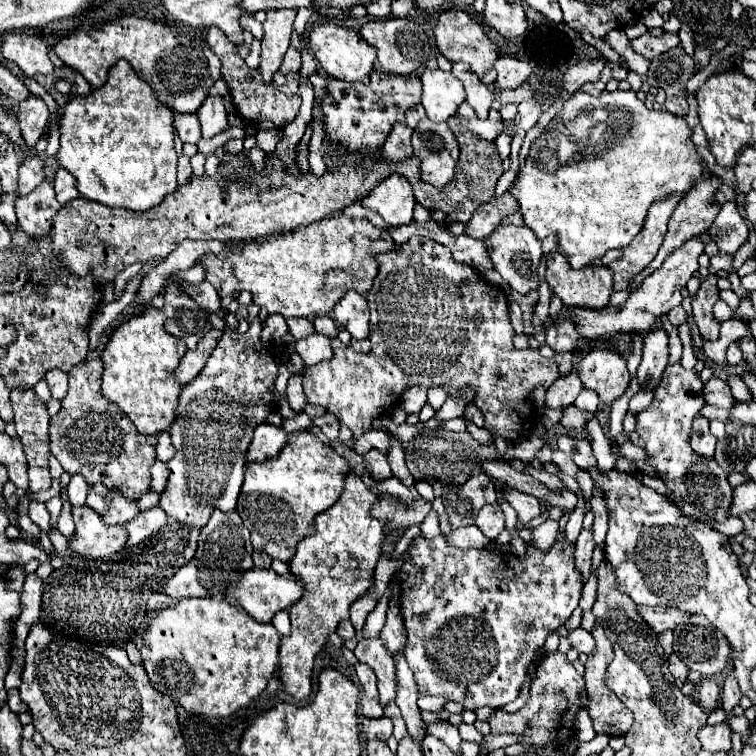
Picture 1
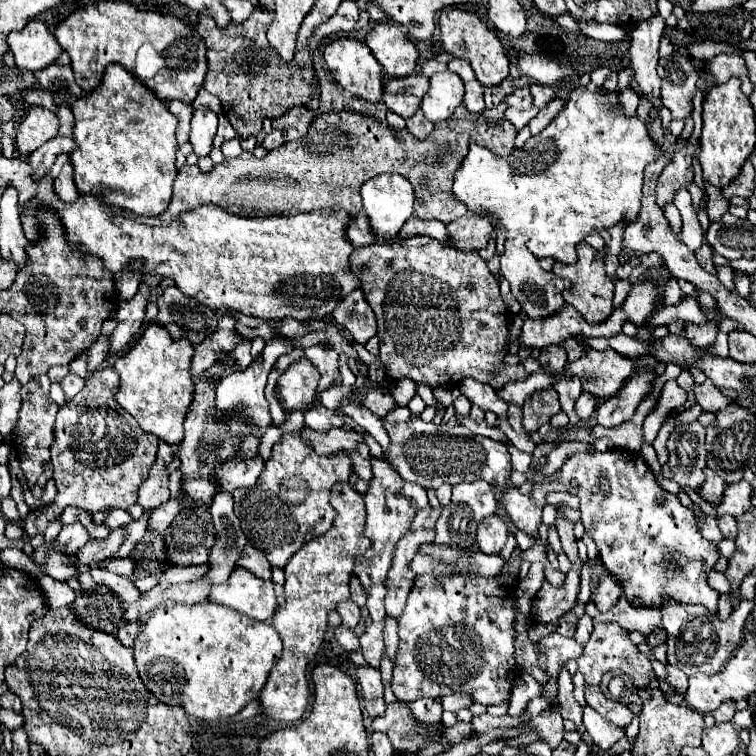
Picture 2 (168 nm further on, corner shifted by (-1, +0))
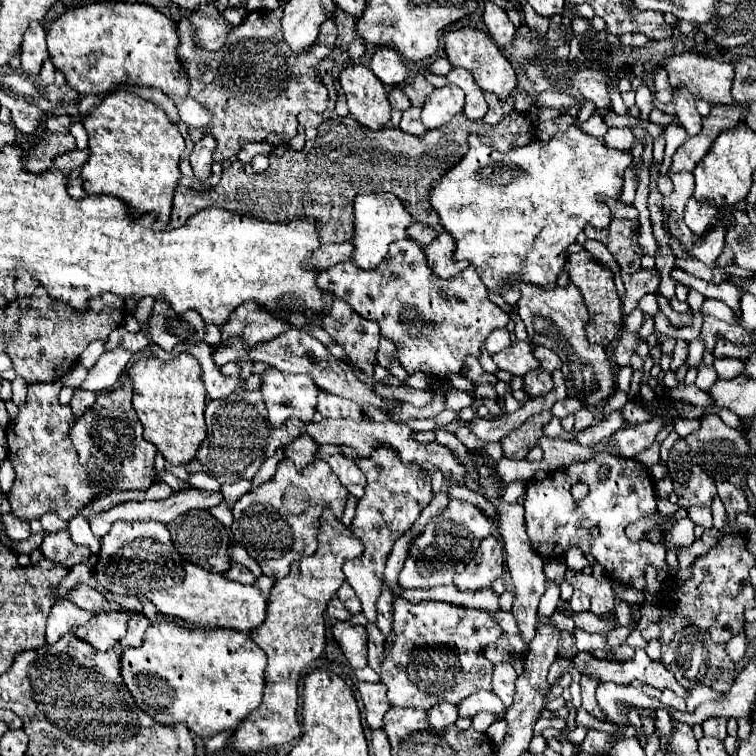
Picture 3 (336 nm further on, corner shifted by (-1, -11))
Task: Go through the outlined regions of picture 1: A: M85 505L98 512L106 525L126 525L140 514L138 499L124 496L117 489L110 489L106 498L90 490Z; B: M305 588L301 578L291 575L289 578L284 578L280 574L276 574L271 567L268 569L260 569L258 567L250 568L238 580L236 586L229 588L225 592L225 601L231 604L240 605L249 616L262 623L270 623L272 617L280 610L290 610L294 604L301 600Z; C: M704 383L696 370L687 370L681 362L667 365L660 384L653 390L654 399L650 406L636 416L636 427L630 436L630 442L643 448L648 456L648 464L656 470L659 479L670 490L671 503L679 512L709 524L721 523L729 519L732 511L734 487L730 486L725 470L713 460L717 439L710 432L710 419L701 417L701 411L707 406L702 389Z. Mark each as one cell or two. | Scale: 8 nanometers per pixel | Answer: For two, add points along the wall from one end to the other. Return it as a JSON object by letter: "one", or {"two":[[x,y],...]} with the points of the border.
{"A":"one","B":"one","C":{"two":[[700,417],[692,423],[689,443],[699,455],[712,458]]}}

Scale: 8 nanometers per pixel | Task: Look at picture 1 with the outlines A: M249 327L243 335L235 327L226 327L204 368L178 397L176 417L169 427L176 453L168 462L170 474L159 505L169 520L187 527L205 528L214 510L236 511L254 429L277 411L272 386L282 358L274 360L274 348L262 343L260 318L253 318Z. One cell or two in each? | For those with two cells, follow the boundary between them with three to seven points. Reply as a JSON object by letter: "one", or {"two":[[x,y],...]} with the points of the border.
{"A":"one"}

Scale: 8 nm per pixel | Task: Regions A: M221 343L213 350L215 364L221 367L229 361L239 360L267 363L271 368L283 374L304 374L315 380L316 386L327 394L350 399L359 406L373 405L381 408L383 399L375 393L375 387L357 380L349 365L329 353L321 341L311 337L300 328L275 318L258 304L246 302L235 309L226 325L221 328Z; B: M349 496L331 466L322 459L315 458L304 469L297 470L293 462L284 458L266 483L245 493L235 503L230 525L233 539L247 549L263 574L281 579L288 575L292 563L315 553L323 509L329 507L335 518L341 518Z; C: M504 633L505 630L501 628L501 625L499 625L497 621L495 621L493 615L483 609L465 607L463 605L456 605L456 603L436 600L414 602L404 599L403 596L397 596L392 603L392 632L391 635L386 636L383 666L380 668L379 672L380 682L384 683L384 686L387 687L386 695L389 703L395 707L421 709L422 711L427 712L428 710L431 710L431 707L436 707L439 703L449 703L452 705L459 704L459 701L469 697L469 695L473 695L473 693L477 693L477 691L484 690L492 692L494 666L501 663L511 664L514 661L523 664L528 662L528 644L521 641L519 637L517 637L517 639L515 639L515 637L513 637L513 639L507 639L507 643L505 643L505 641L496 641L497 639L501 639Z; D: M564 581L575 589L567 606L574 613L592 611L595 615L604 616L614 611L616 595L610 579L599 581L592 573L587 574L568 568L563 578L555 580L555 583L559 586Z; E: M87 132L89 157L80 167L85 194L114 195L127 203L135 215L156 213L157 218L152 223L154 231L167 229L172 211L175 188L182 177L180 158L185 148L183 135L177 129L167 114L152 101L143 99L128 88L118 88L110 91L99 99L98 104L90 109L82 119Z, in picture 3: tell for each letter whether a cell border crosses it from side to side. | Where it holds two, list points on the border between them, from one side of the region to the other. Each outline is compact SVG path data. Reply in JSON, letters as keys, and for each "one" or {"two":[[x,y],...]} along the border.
{"A":{"two":[[292,326],[274,338],[249,348],[236,336],[221,343]]},"B":"one","C":{"two":[[496,641],[488,644],[483,649],[484,656],[494,665]]},"D":{"two":[[575,589],[579,588],[588,597],[590,610]]},"E":"one"}

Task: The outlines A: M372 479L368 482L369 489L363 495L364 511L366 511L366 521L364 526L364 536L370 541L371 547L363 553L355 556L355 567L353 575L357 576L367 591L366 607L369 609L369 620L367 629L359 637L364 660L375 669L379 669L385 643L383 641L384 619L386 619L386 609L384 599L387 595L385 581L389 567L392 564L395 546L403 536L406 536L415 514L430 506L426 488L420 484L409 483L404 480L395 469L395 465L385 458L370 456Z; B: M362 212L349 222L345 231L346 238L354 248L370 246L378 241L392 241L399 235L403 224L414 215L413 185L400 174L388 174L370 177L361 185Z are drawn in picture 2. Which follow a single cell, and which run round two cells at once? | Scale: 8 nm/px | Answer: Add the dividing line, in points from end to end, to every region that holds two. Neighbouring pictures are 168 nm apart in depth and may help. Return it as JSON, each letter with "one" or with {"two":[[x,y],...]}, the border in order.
{"A":"one","B":{"two":[[363,210],[367,218],[367,229],[377,241]]}}

